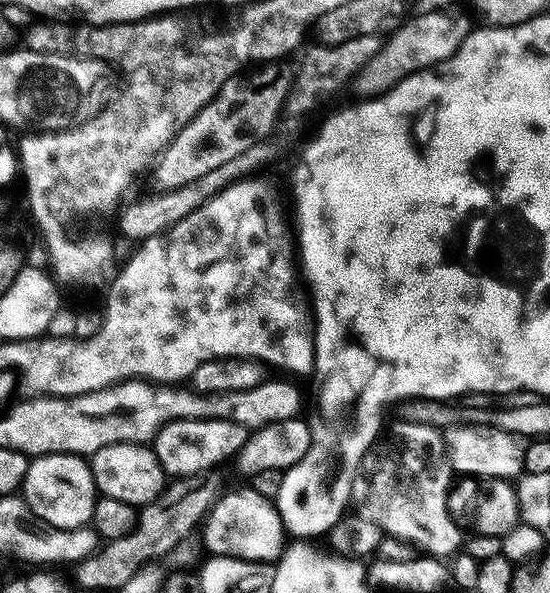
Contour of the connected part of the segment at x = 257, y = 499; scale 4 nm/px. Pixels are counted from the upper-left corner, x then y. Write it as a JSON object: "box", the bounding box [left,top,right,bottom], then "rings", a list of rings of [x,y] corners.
{"box":[203,489,287,564],"rings":[[[251,489],[229,491],[218,498],[203,519],[205,547],[217,557],[246,559],[249,563],[272,564],[286,550],[287,532],[276,506]]]}

